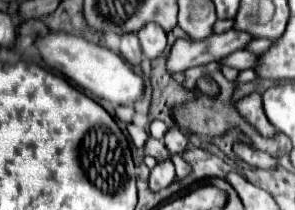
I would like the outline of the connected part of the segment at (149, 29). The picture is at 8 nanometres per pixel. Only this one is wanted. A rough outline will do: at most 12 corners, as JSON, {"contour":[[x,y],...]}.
{"contour":[[147,24],[137,36],[149,60],[165,50],[167,36],[157,24]]}

